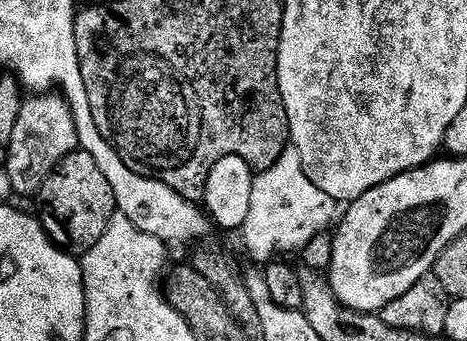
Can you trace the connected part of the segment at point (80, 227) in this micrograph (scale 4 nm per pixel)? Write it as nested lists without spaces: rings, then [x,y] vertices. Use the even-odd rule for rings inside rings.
[[[81,150],[68,154],[55,166],[54,173],[39,190],[36,203],[39,212],[37,215],[44,231],[59,248],[74,254],[84,254],[96,246],[96,242],[104,238],[108,222],[112,222],[114,213],[118,211],[118,203],[112,194],[112,186],[108,186],[108,178],[104,178],[92,154]]]

